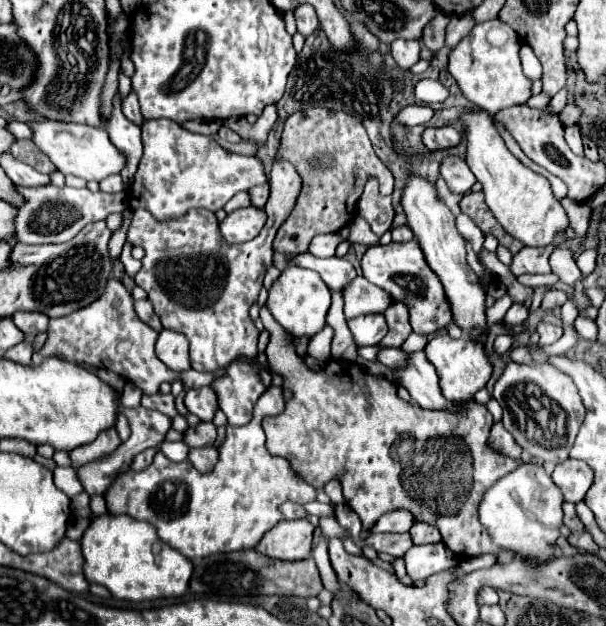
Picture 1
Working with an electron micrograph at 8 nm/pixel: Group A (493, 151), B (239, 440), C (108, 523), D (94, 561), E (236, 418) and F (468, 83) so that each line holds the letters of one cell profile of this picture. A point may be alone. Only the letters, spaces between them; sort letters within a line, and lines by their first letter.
A
B
C D
E
F

